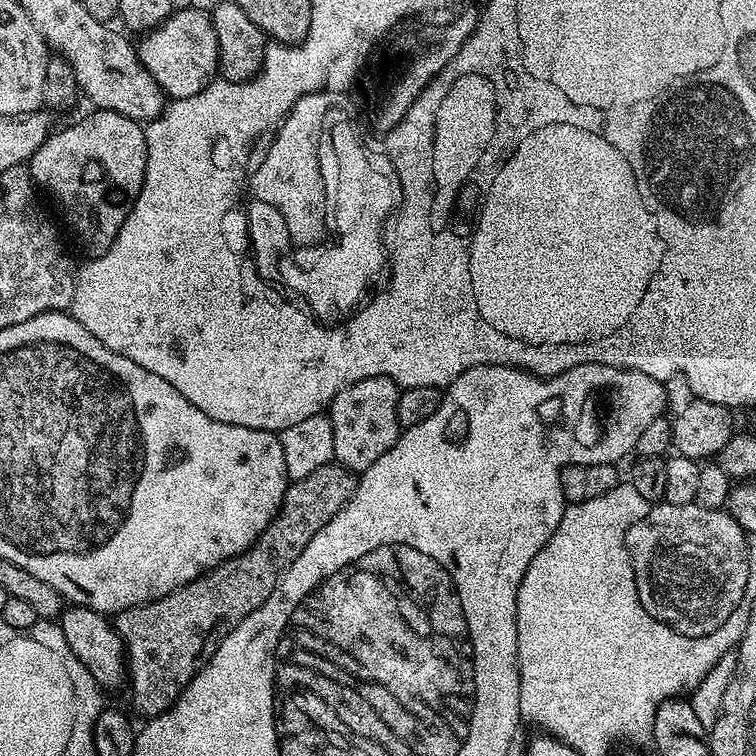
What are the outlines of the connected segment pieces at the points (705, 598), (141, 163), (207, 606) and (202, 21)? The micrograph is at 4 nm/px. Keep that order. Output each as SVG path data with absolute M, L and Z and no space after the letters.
M653 503L646 518L630 526L624 544L628 547L642 606L646 606L655 620L670 626L678 634L705 636L718 630L718 626L734 614L742 594L746 593L748 536L731 512L724 508L703 508L697 503L686 506Z
M92 110L85 120L77 122L73 128L53 131L38 146L26 164L33 184L44 188L64 207L64 216L76 236L88 247L88 256L95 258L102 255L114 242L118 230L126 222L130 210L134 206L137 194L142 190L142 182L146 174L146 138L141 121L132 120L117 112Z
M333 462L314 470L307 478L291 481L270 526L242 554L162 598L115 613L116 633L124 639L126 684L132 687L133 713L136 711L143 718L160 716L176 703L184 687L218 650L222 638L270 598L284 571L310 546L310 538L352 500L357 479L357 473Z
M187 6L181 7L182 10L173 11L172 15L153 28L151 32L143 33L138 40L138 55L142 66L154 78L154 82L158 82L158 86L164 91L165 97L172 100L181 100L182 98L190 98L194 94L198 94L205 88L208 83L217 75L218 65L218 42L214 34L214 26L212 25L211 15L207 12L199 12Z

